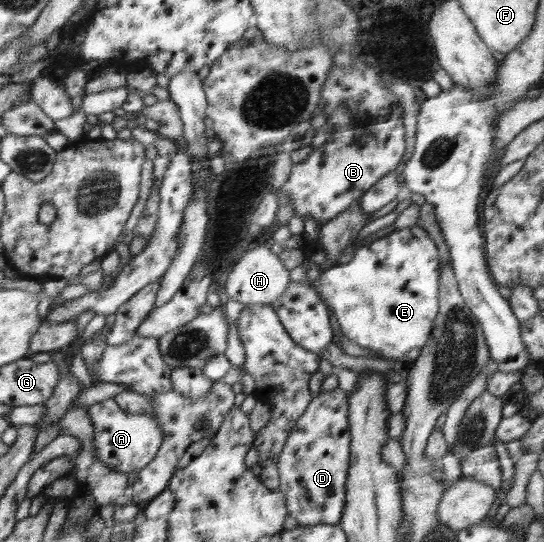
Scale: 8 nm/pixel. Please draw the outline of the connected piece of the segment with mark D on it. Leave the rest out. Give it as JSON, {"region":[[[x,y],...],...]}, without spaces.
{"region":[[[339,387],[313,397],[304,414],[296,421],[276,460],[279,490],[284,493],[288,516],[296,518],[298,526],[339,524],[346,500],[346,479],[350,468],[350,428],[348,428],[348,392]]]}

